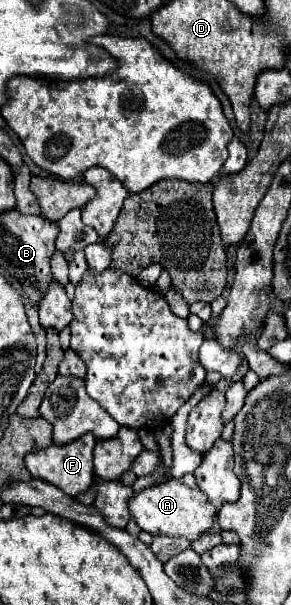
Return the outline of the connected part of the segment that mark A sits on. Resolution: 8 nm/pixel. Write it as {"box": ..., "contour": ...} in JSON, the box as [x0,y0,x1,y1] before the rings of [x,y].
{"box":[129,474,215,540],"contour":[[[185,474],[177,480],[169,478],[163,484],[145,488],[141,492],[135,492],[129,502],[129,512],[135,518],[137,526],[153,536],[167,534],[167,536],[185,536],[189,540],[197,540],[203,532],[207,532],[213,524],[215,508],[209,504],[201,488],[195,484],[193,474]]]}

